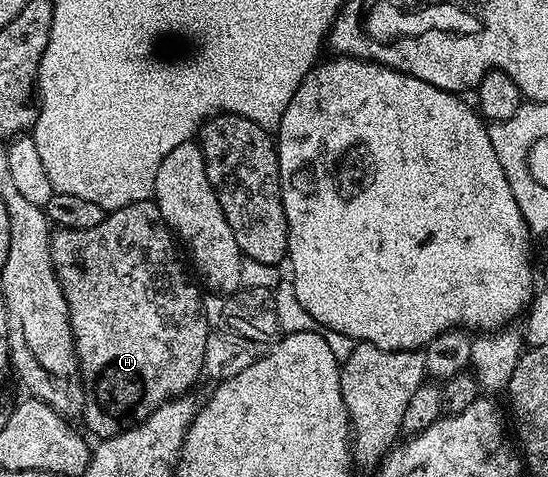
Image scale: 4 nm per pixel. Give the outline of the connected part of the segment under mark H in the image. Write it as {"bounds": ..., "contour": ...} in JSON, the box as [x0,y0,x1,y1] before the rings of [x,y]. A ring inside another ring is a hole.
{"bounds":[49,200,211,439],"contour":[[[152,200],[132,202],[129,206],[106,213],[105,219],[99,224],[95,224],[95,228],[86,230],[54,229],[49,243],[51,244],[53,267],[57,273],[59,284],[63,288],[63,296],[67,300],[69,309],[69,323],[73,329],[73,345],[77,351],[79,386],[83,391],[83,398],[85,394],[85,424],[90,430],[88,433],[90,435],[92,435],[91,433],[97,434],[98,439],[110,438],[119,432],[131,429],[138,422],[147,420],[147,416],[151,416],[151,412],[158,410],[170,398],[188,395],[189,389],[196,384],[197,377],[202,377],[205,368],[203,351],[207,348],[207,336],[211,329],[211,323],[209,323],[208,316],[205,315],[205,302],[201,299],[202,287],[196,281],[193,283],[189,279],[190,271],[187,266],[187,271],[185,271],[185,266],[181,263],[180,256],[177,255],[178,243],[175,241],[175,235],[163,220],[157,203]]]}

